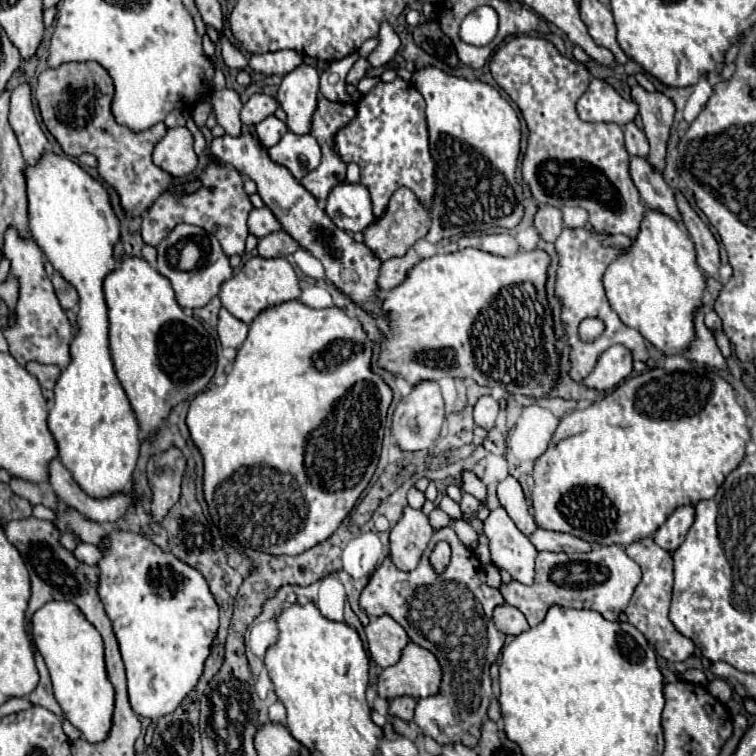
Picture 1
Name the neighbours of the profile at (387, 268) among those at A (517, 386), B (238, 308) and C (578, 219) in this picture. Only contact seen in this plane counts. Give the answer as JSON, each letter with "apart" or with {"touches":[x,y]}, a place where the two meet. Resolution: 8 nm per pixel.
{"A":{"touches":[404,275]},"B":"apart","C":"apart"}

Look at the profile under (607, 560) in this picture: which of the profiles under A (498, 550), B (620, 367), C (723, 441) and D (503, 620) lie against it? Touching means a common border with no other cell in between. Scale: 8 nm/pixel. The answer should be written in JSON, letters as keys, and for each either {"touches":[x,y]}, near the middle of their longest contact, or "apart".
{"A":{"touches":[533,577]},"B":"apart","C":{"touches":[610,544]},"D":{"touches":[514,607]}}

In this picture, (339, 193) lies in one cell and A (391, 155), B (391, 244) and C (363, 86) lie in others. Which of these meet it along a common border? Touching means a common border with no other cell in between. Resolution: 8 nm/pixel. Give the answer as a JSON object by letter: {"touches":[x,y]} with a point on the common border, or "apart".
{"A":{"touches":[370,197]},"B":{"touches":[368,224]},"C":"apart"}

